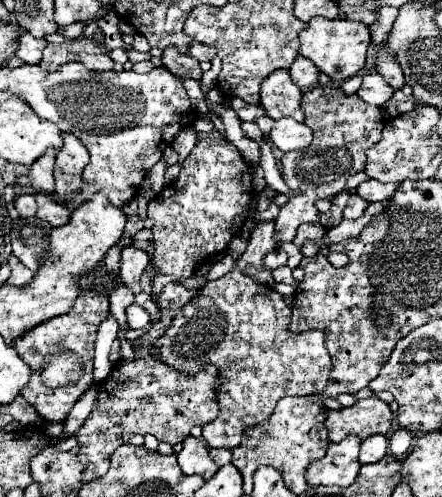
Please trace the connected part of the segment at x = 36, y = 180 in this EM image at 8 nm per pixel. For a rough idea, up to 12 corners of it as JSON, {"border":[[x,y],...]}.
{"border":[[54,150],[30,166],[16,182],[36,192],[54,194]]}

